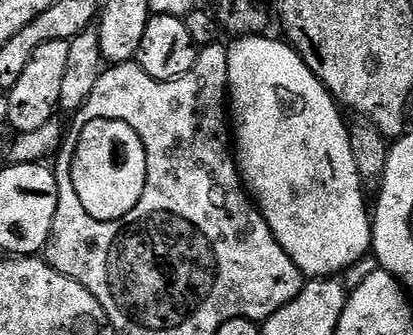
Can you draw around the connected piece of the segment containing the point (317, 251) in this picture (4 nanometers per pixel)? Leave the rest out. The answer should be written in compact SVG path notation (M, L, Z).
M268 35L243 36L234 39L228 45L229 57L227 58L227 70L229 71L229 91L227 93L227 108L231 113L232 139L235 141L235 159L239 165L241 183L245 185L246 192L255 201L261 210L261 217L267 222L271 234L277 240L279 246L295 262L295 266L305 278L337 278L340 272L348 270L352 264L357 264L371 252L373 243L373 225L371 223L370 209L365 209L366 193L359 174L355 170L355 154L351 154L351 142L347 120L344 120L342 109L339 107L333 95L315 78L312 70L303 62L303 58L293 49L292 44L284 39L268 40Z

